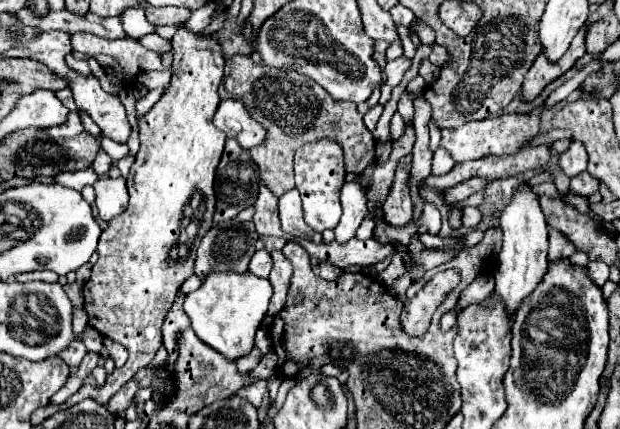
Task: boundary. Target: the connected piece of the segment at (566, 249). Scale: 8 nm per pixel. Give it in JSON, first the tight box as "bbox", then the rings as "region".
{"bbox":[548,228,576,260],"region":[[[550,228],[548,240],[550,240],[550,248],[548,248],[548,258],[550,258],[550,260],[558,260],[558,258],[562,258],[562,256],[568,258],[568,256],[572,256],[572,254],[576,252],[576,246],[570,244],[570,242],[566,240],[566,236],[560,234],[556,228]]]}

